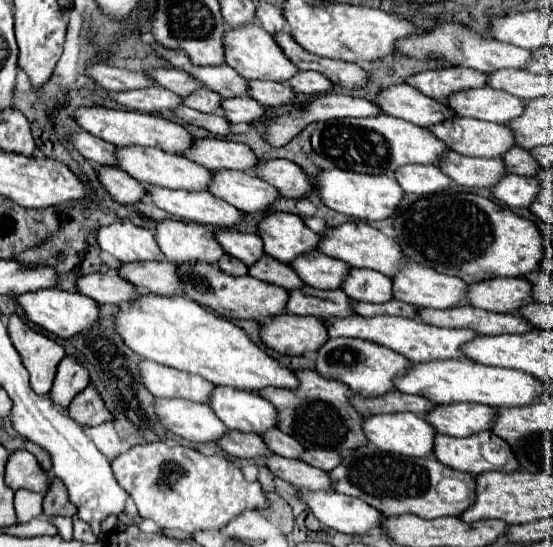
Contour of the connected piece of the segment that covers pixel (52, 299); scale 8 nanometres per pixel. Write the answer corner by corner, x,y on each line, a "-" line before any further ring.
46,288
40,292
16,296
16,300
24,308
28,320
32,320
34,324
38,324
44,330
54,332
56,336
62,336
62,338
74,338
74,336
94,328
100,322
100,304
80,292
72,294
72,292
66,292
60,288

